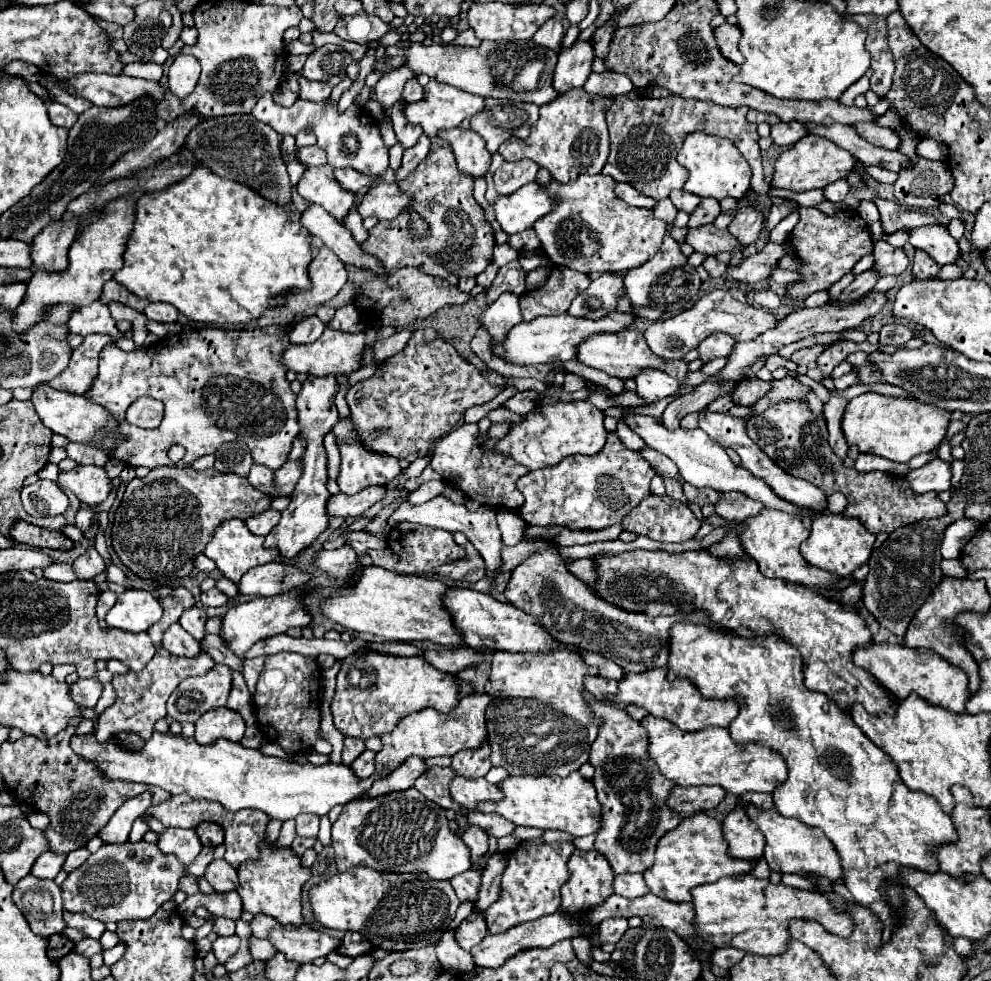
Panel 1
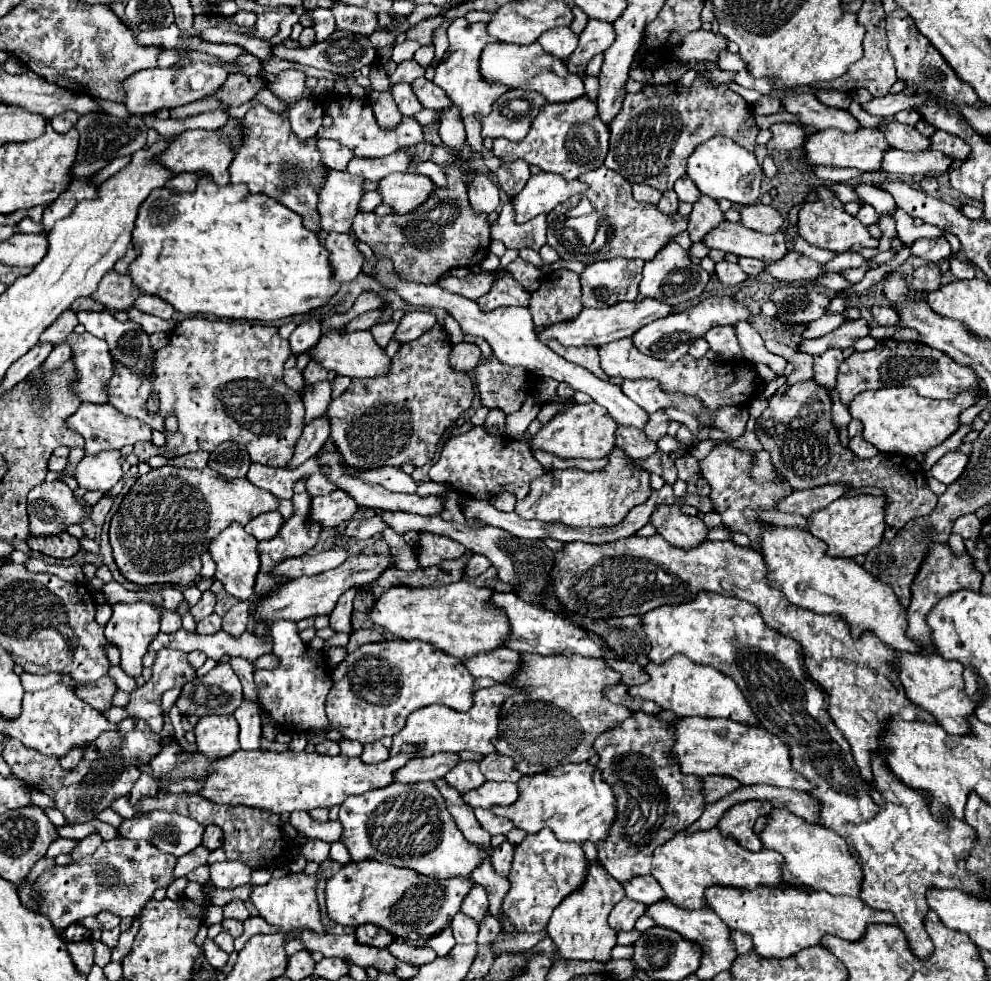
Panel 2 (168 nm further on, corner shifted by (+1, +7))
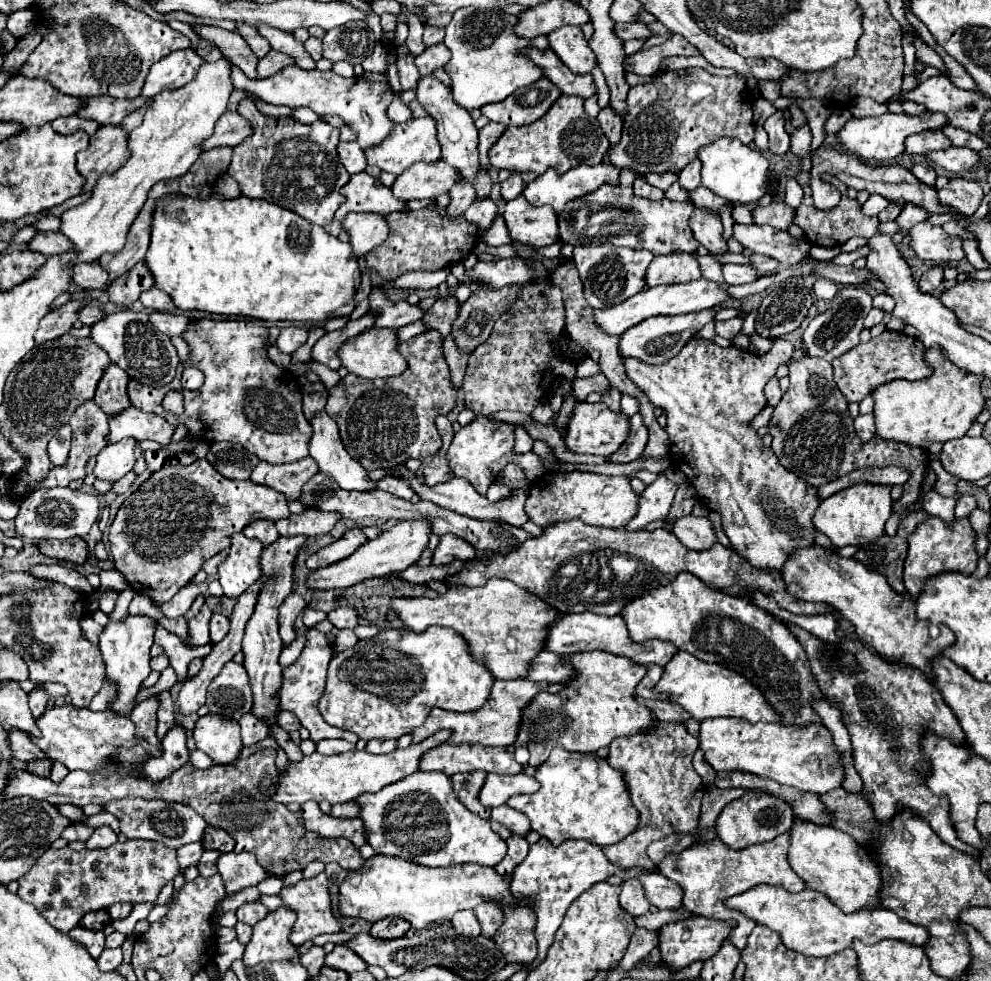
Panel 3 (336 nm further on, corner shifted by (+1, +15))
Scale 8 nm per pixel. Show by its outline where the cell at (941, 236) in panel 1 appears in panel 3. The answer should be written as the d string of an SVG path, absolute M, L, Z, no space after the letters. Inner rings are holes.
M921 221L909 229L909 237L911 237L909 247L923 261L953 263L965 259L965 251L961 247L963 239L945 233L941 225L931 225L929 221Z

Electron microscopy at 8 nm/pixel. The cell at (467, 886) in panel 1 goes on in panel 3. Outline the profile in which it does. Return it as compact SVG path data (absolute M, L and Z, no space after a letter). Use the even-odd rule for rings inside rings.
M481 903L481 905L477 905L475 913L477 913L477 919L479 919L481 929L483 929L481 935L493 939L493 935L495 935L497 929L501 927L503 909L501 909L499 905L495 905L495 903Z

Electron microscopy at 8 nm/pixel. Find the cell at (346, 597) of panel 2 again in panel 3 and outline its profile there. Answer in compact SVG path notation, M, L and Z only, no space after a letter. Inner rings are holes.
M337 607L327 617L337 629L355 629L357 627L357 613L353 607Z

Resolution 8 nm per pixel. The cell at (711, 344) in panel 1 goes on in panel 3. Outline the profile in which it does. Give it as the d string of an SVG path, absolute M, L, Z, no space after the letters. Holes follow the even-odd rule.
M737 315L733 319L727 319L727 321L717 321L717 335L725 337L725 339L733 339L741 333L741 327L743 327L743 315Z

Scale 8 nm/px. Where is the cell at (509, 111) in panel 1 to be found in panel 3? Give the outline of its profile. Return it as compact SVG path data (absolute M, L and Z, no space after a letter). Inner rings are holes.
M539 79L529 87L517 89L507 99L481 107L481 113L497 123L507 127L511 125L529 125L543 117L553 101L561 97L561 89L557 89L549 79Z

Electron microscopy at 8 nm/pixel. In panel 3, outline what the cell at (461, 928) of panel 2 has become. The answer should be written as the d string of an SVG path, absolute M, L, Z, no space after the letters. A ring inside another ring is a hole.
M461 911L461 913L455 913L453 917L453 929L463 935L463 937L477 937L481 935L481 925L477 921L477 915L473 911Z

